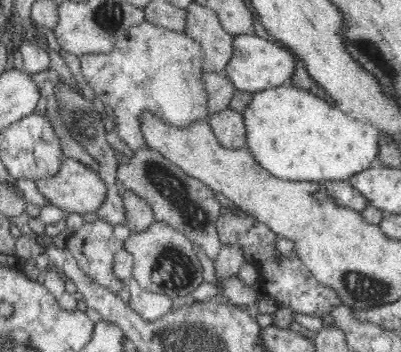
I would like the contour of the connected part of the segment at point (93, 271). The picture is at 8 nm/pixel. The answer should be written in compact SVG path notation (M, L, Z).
M99 217L92 222L84 221L79 231L68 236L66 248L75 256L81 270L98 284L105 284L115 293L126 287L126 282L112 274L118 249L114 227L109 222Z

